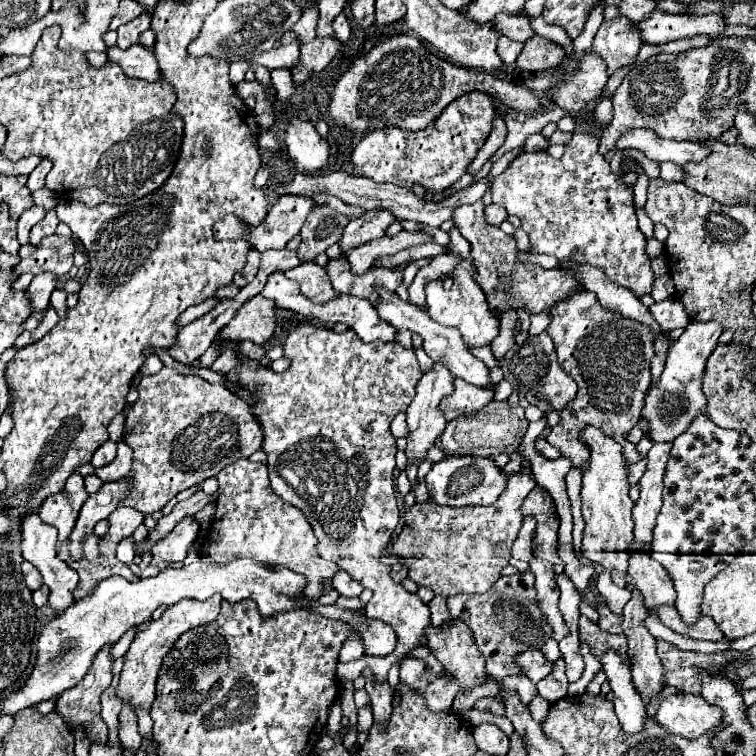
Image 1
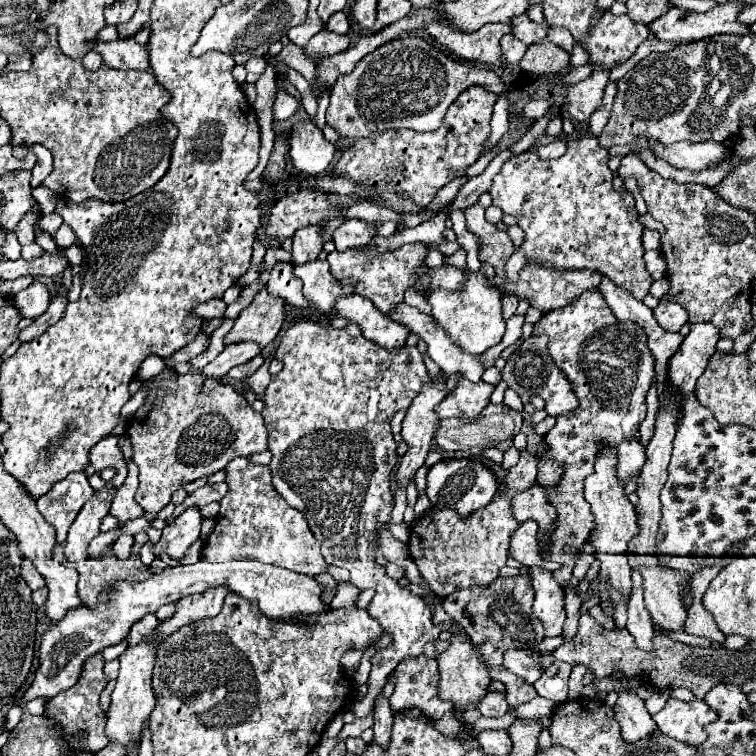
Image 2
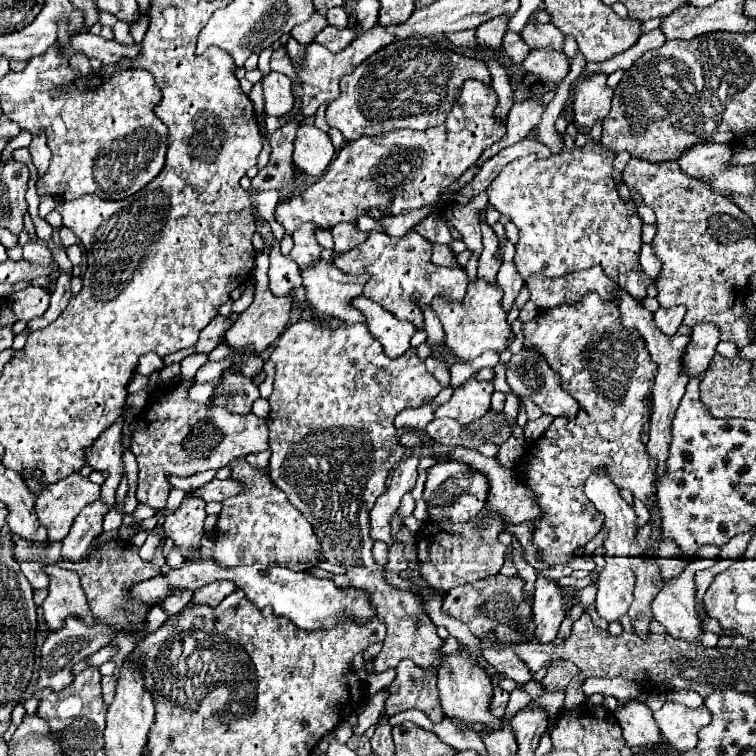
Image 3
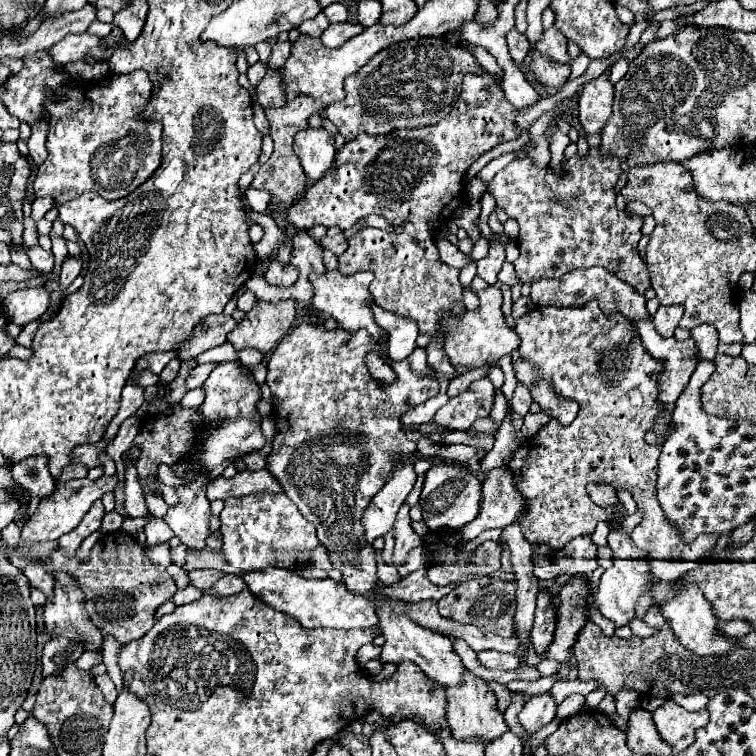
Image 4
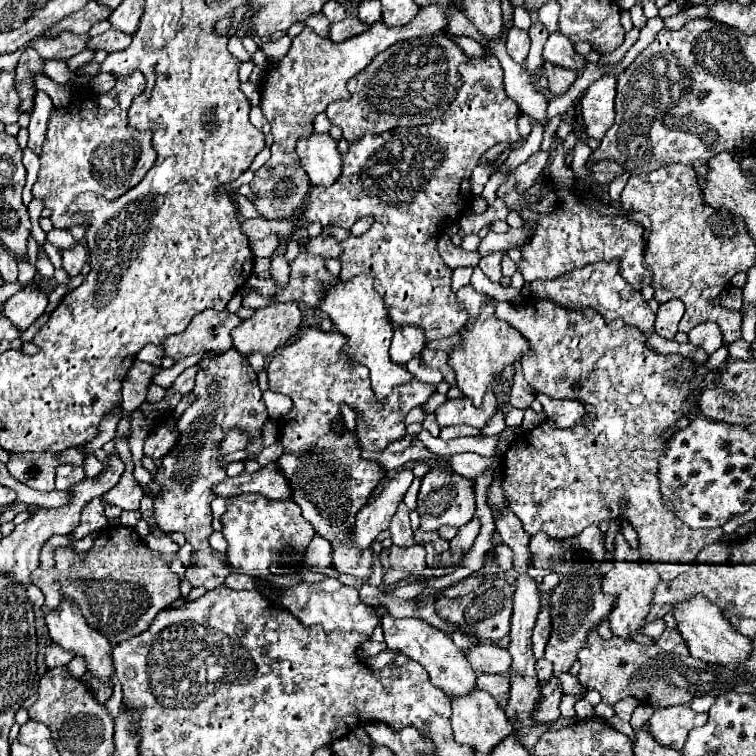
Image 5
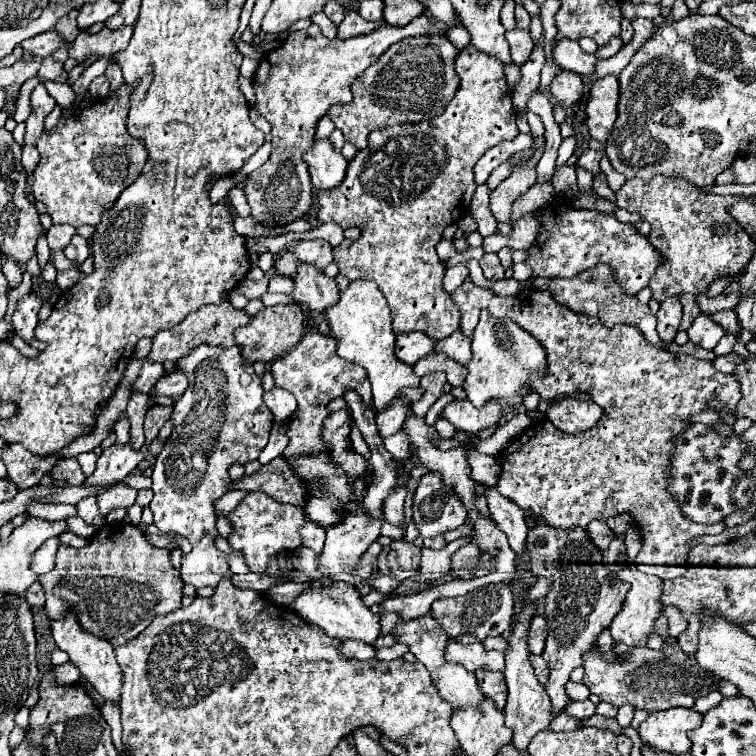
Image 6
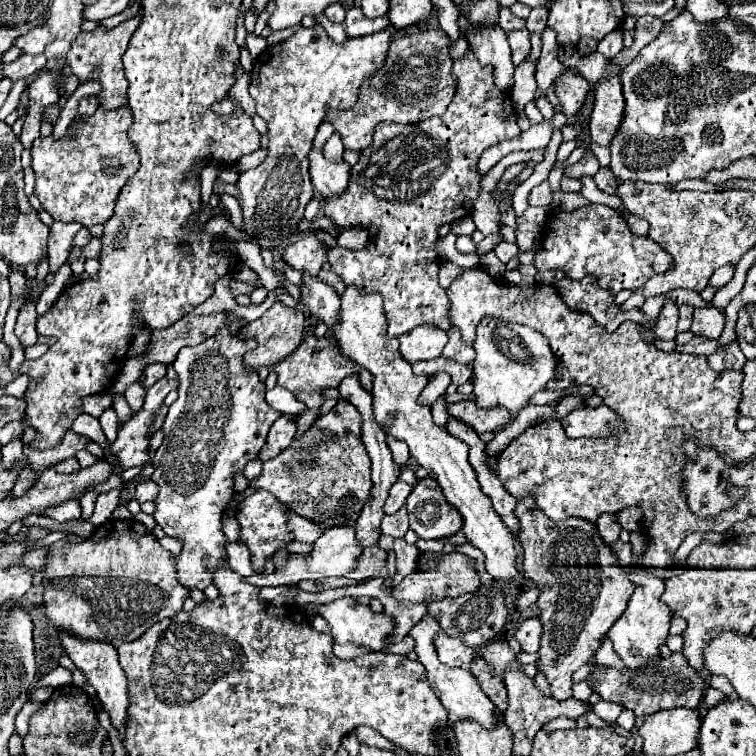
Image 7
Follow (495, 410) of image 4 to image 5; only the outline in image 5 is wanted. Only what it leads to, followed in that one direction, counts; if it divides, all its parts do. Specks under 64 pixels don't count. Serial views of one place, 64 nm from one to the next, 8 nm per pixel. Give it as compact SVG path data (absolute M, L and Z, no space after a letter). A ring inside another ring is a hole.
M498 407L498 410L492 416L488 424L484 428L481 429L482 436L492 436L500 433L506 427L505 416L502 412L502 409ZM505 425L505 426L504 426Z

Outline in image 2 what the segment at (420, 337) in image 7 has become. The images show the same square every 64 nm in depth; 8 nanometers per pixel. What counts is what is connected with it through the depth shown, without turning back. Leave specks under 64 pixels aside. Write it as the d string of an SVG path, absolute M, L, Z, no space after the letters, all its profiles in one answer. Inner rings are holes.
M352 294L336 300L332 314L360 324L364 336L372 342L378 342L386 350L398 350L406 346L406 340L410 336L408 328L396 324L396 320L376 310L374 302L360 294Z

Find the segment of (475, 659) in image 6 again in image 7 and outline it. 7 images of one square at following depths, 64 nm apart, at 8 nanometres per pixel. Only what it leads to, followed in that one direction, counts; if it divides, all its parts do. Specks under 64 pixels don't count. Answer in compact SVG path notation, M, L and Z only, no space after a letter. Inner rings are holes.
M444 630L436 634L436 652L438 658L448 666L468 666L476 656L474 648L466 646L462 640L454 640L452 636L444 634Z

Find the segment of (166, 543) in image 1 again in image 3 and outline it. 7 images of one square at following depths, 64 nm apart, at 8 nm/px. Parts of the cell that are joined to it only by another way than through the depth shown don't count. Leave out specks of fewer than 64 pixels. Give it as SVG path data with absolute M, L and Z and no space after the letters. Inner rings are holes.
M186 492L180 508L176 508L164 520L164 530L168 538L172 538L180 550L200 548L200 540L206 534L204 532L206 502L200 500L200 496L192 496L192 494L194 492Z

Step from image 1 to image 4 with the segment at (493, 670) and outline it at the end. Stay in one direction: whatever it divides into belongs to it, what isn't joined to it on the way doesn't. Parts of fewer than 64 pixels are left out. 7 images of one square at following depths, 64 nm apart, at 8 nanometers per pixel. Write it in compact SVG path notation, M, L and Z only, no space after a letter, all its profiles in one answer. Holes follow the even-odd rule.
M490 576L476 578L460 584L448 596L438 600L438 612L440 616L458 620L462 624L474 624L484 634L492 632L502 638L510 638L514 636L514 624L512 624L512 612L516 608L514 592L516 592L516 582L504 582L500 578L490 578Z

